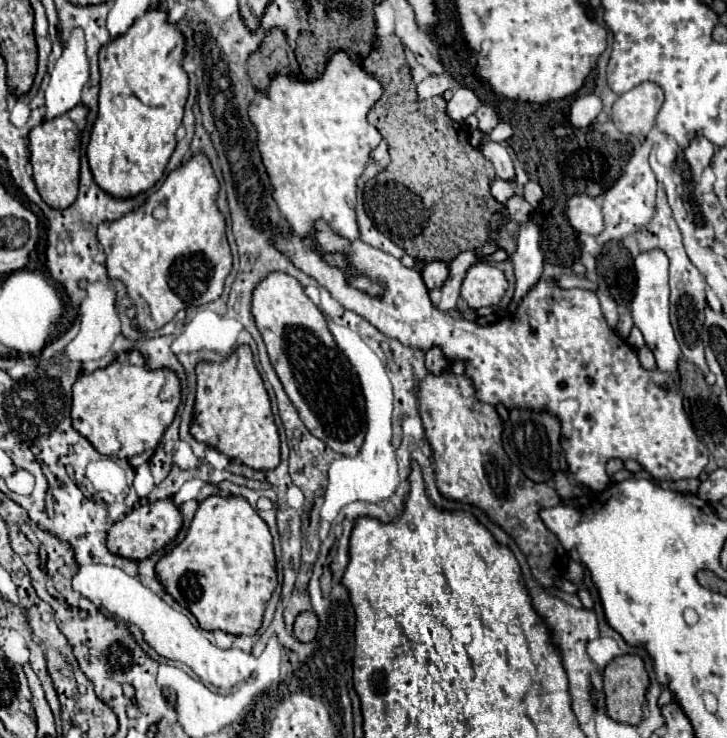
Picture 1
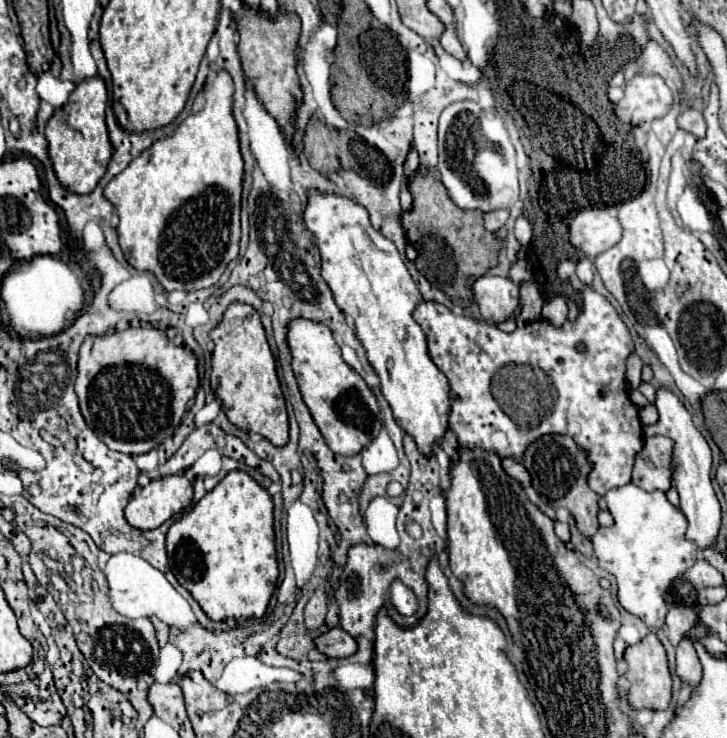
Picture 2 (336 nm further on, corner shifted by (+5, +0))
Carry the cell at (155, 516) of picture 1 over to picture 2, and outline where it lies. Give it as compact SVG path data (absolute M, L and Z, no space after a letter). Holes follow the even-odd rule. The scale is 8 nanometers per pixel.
M176 474L152 480L148 486L136 490L124 516L128 524L138 530L154 530L190 504L192 484L182 474Z

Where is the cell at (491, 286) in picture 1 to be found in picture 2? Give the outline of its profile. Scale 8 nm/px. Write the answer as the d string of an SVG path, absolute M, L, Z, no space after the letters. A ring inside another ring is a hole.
M484 274L474 282L472 292L480 314L492 324L504 322L514 312L520 300L518 286L504 276Z

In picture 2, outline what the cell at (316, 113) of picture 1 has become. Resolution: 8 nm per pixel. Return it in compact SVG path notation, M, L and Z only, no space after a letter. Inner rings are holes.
M308 188L306 192L306 210L304 210L304 226L308 232L314 234L316 246L320 250L320 272L326 284L332 290L336 306L354 320L356 338L362 342L370 366L376 370L382 382L382 394L388 400L396 422L414 436L420 452L430 454L434 442L442 438L444 430L448 428L448 414L450 414L450 398L448 398L448 380L446 376L434 366L428 356L426 336L422 328L414 322L412 310L422 300L406 264L402 262L396 246L392 240L382 236L372 224L368 210L358 204L356 198L348 198L342 194L322 194L316 188Z

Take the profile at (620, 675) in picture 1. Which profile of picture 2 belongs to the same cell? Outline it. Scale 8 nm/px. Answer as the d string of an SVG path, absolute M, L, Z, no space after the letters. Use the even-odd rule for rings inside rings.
M650 632L648 636L642 638L642 642L628 646L624 650L624 664L626 664L626 678L630 680L630 690L628 690L628 702L634 710L650 708L650 710L666 710L672 698L672 678L668 672L668 662L666 662L666 652L662 644L658 642L656 634Z

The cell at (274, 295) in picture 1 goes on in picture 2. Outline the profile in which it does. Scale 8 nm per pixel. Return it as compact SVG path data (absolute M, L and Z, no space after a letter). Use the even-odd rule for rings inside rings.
M294 318L286 328L286 340L292 354L292 370L320 434L328 448L342 456L356 456L382 428L378 402L364 378L350 368L340 354L332 332L322 322Z

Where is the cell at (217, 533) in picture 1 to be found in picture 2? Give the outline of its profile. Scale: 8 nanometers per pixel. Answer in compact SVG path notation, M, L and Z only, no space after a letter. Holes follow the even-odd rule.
M230 472L216 484L212 492L208 492L198 504L194 504L190 512L182 514L176 522L172 522L166 534L166 550L170 570L174 572L176 580L192 594L192 598L200 604L200 608L210 620L220 622L230 616L234 620L250 620L264 616L278 580L272 528L272 498L246 472Z

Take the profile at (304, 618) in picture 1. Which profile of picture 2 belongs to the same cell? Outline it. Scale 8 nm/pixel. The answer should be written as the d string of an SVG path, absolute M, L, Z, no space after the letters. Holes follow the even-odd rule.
M330 628L314 638L314 646L328 658L346 658L356 652L356 640L342 628Z

